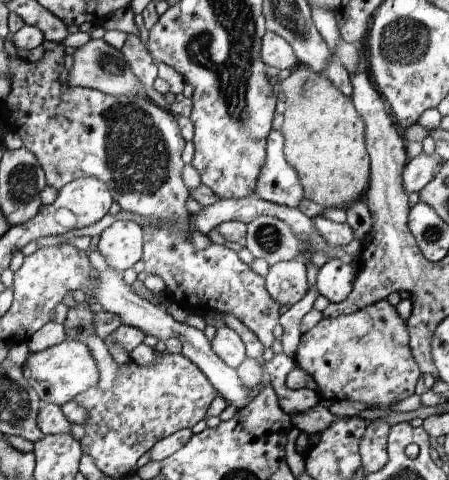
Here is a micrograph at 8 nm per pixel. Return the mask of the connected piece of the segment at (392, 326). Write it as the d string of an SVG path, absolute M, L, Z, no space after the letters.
M387 299L357 310L355 313L334 318L323 317L311 330L302 333L296 348L295 362L318 384L318 394L324 400L362 402L372 410L388 410L396 402L415 393L421 372L408 346L406 320Z

